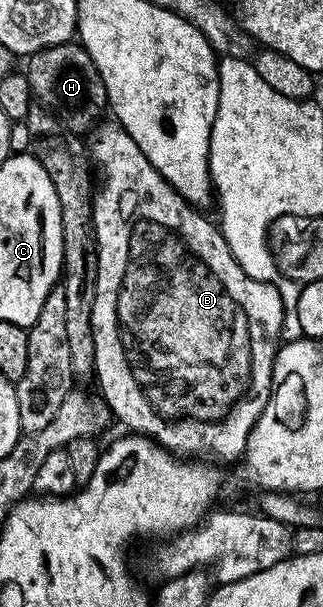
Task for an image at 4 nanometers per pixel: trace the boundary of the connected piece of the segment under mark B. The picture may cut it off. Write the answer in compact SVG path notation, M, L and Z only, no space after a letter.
M104 121L102 125L94 131L95 139L89 142L89 158L93 163L94 169L98 171L97 189L93 194L93 201L95 207L93 208L93 224L95 225L95 243L99 249L99 263L97 264L97 296L93 300L93 340L95 341L95 373L94 377L99 378L99 390L107 407L110 408L112 415L116 419L120 418L128 427L128 431L142 434L144 438L150 438L153 442L158 442L165 450L170 450L176 456L206 456L211 460L219 460L215 458L235 458L235 460L242 459L245 448L247 447L247 437L253 428L253 424L257 424L257 420L261 416L261 412L265 408L265 404L271 395L271 373L273 372L273 364L275 363L275 352L280 345L281 337L279 333L283 330L283 298L279 295L279 290L275 286L270 286L267 282L258 282L255 278L250 278L252 275L241 268L239 259L231 254L229 244L225 244L223 239L223 231L219 229L214 221L211 222L206 218L206 213L200 212L191 203L185 201L172 186L164 180L161 172L157 172L157 168L153 168L153 164L149 164L149 160L145 156L145 152L141 152L141 148L137 148L137 144L129 136L129 132L125 132L123 127L116 124L114 121Z

